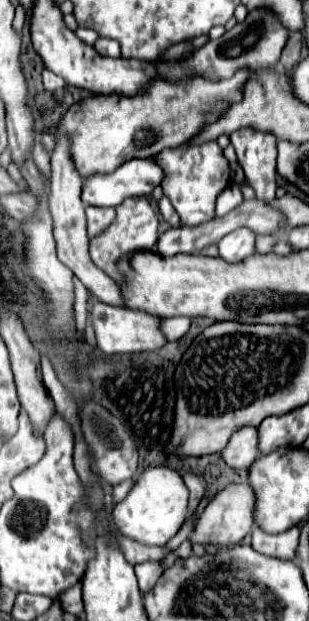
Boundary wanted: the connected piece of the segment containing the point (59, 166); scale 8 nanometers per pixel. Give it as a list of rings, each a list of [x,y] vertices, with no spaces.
[[[60,137],[58,139],[58,147],[52,153],[52,175],[50,175],[50,197],[48,197],[48,209],[54,221],[54,241],[56,241],[56,253],[58,259],[72,269],[72,273],[86,285],[86,289],[90,289],[90,293],[94,297],[98,297],[100,301],[108,303],[108,305],[122,305],[122,295],[120,295],[120,287],[108,277],[104,275],[104,271],[100,271],[90,255],[88,255],[88,235],[86,235],[86,215],[84,215],[84,203],[80,199],[82,193],[82,177],[78,175],[78,171],[74,169],[74,163],[68,155],[68,139]]]

